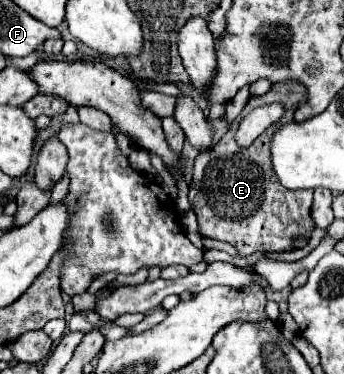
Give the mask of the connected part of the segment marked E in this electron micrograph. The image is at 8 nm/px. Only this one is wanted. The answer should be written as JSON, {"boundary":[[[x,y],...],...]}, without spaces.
{"boundary":[[[279,81],[265,95],[251,97],[237,121],[229,127],[223,139],[203,153],[193,163],[193,181],[189,185],[189,203],[197,215],[199,231],[205,237],[225,241],[237,249],[241,257],[249,257],[255,251],[293,251],[291,241],[309,237],[315,231],[311,217],[313,189],[283,189],[275,173],[271,173],[271,137],[279,131],[279,121],[265,129],[249,147],[241,147],[235,141],[239,123],[257,107],[267,103],[283,103],[285,115],[281,121],[291,123],[293,113],[307,101],[307,87],[299,81]]]}

